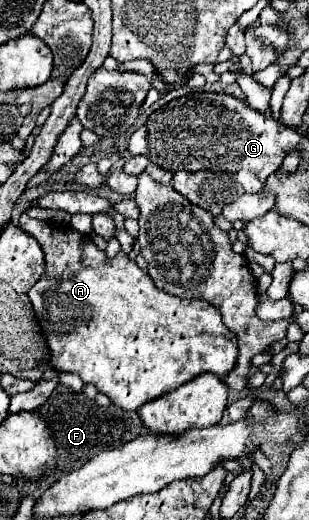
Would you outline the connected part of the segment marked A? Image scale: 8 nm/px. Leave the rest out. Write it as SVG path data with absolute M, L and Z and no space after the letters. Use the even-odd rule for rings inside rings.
M24 211L20 215L20 229L32 235L44 251L44 275L28 291L28 297L48 343L48 365L52 369L76 373L84 383L94 385L126 411L136 411L140 405L180 387L200 373L214 373L218 377L230 373L238 355L236 335L224 327L218 309L208 301L178 299L156 289L154 281L126 253L118 251L116 257L108 259L106 251L100 251L88 235L72 227L38 221Z

